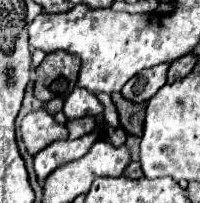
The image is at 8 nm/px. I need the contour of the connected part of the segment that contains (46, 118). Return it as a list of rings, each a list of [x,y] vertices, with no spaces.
[[[35,110],[21,120],[21,138],[27,146],[27,152],[37,154],[47,144],[55,140],[65,140],[67,128],[57,124],[53,116],[49,116],[45,110]]]

